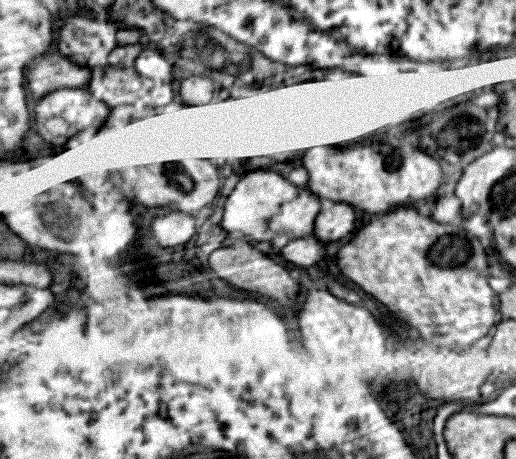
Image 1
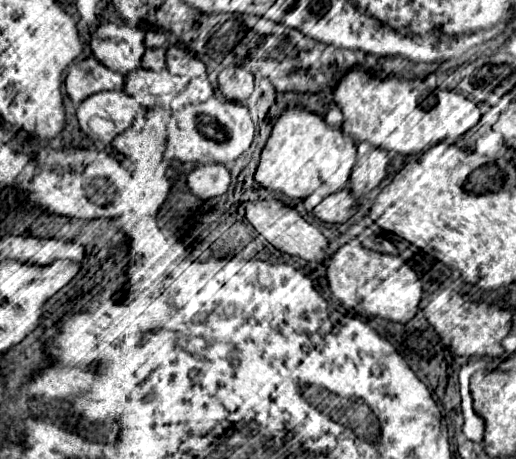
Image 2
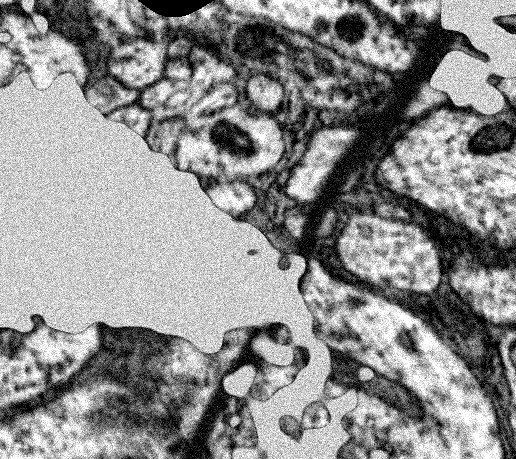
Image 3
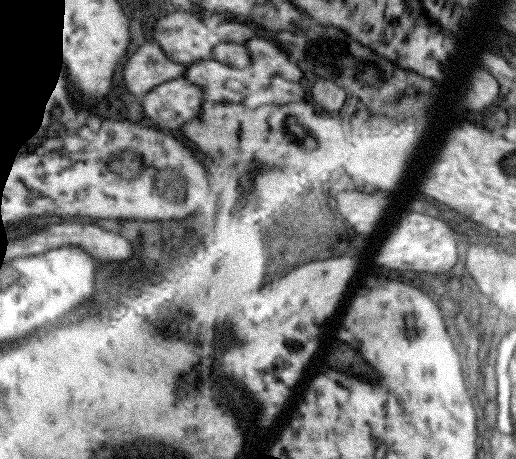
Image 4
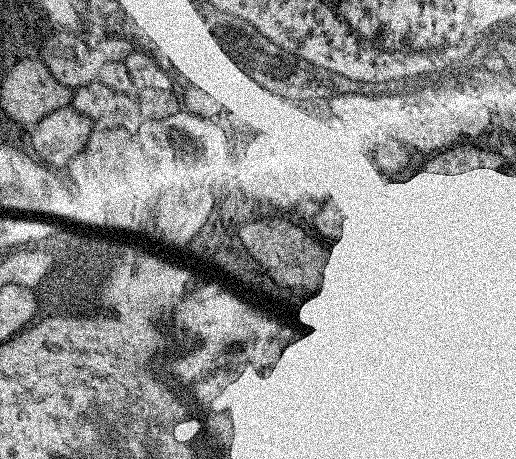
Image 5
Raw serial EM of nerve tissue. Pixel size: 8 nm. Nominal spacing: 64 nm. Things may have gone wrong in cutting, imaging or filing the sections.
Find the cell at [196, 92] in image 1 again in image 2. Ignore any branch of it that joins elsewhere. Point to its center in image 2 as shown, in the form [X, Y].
[237, 84]

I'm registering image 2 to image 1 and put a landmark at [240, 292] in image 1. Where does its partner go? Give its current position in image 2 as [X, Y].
[275, 250]

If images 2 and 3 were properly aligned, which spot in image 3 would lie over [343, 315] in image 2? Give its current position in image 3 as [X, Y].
[363, 289]

